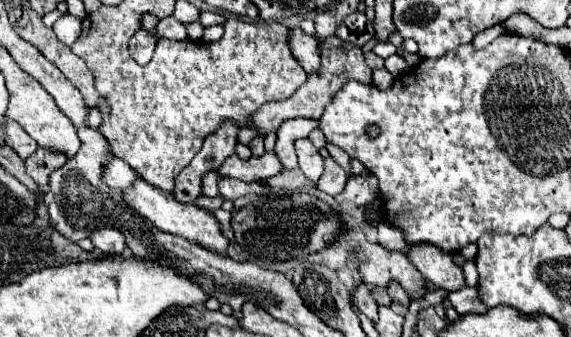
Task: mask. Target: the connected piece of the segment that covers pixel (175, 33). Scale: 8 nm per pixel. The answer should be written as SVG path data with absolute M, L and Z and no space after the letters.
M165 17L165 19L159 21L159 25L157 25L157 33L159 33L161 39L175 39L175 41L183 41L183 39L187 39L185 27L183 27L179 21L171 19L171 17Z

